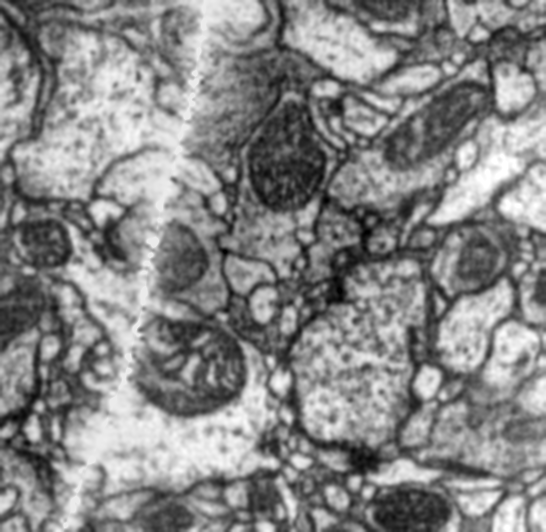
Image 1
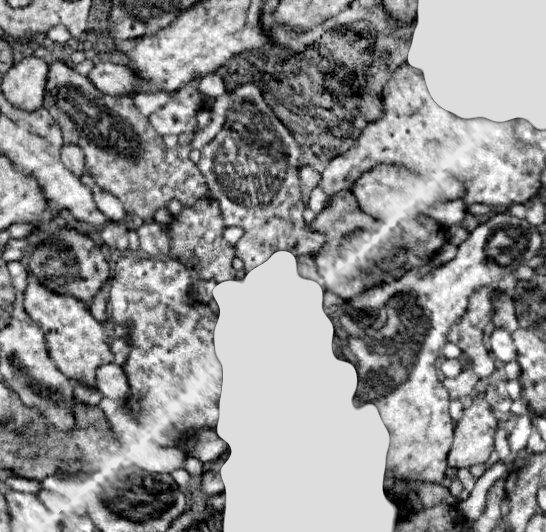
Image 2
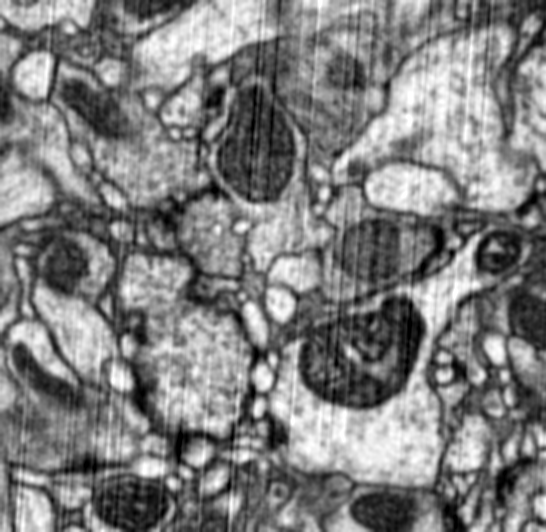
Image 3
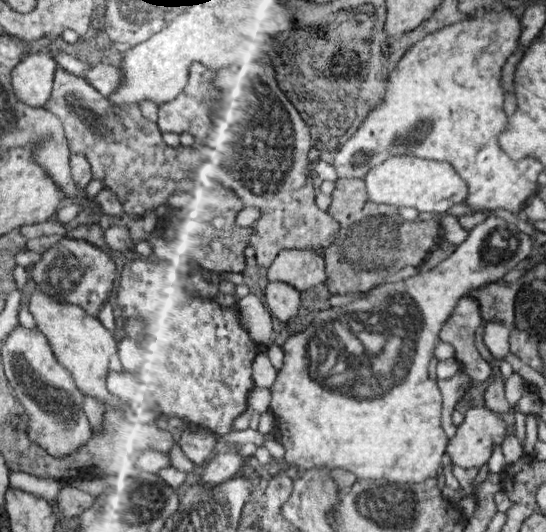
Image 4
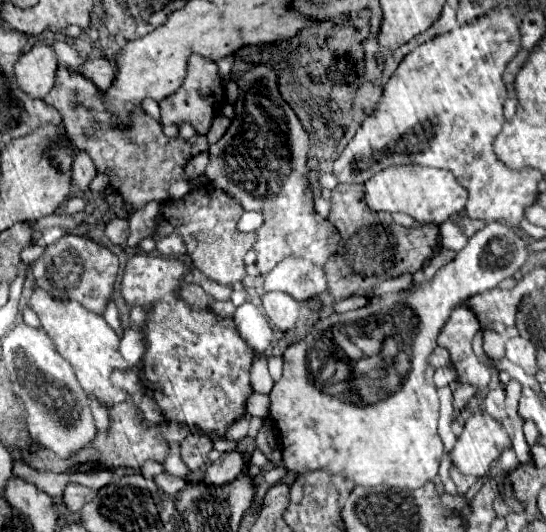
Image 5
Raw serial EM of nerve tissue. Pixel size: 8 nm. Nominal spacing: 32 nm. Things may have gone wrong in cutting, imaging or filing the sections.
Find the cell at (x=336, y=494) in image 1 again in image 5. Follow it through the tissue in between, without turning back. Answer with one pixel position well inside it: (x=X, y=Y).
(x=225, y=470)

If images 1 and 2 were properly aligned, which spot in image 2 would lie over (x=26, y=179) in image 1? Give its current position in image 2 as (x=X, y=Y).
(x=528, y=181)

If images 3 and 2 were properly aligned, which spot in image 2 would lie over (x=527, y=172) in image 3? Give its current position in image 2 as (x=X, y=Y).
(x=534, y=165)

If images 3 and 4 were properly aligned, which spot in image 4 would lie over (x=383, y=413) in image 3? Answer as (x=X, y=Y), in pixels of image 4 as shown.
(x=385, y=406)

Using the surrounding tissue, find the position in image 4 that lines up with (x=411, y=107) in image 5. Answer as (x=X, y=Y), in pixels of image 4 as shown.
(x=413, y=100)

